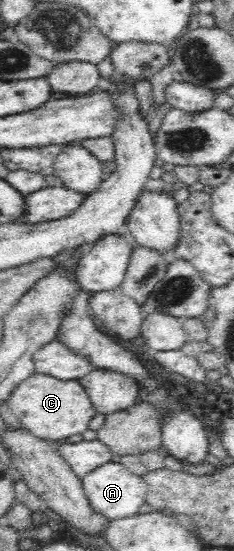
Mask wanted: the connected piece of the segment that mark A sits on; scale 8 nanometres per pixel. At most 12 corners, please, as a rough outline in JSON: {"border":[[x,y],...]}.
{"border":[[120,462],[81,477],[91,509],[109,520],[133,516],[147,483]]}

